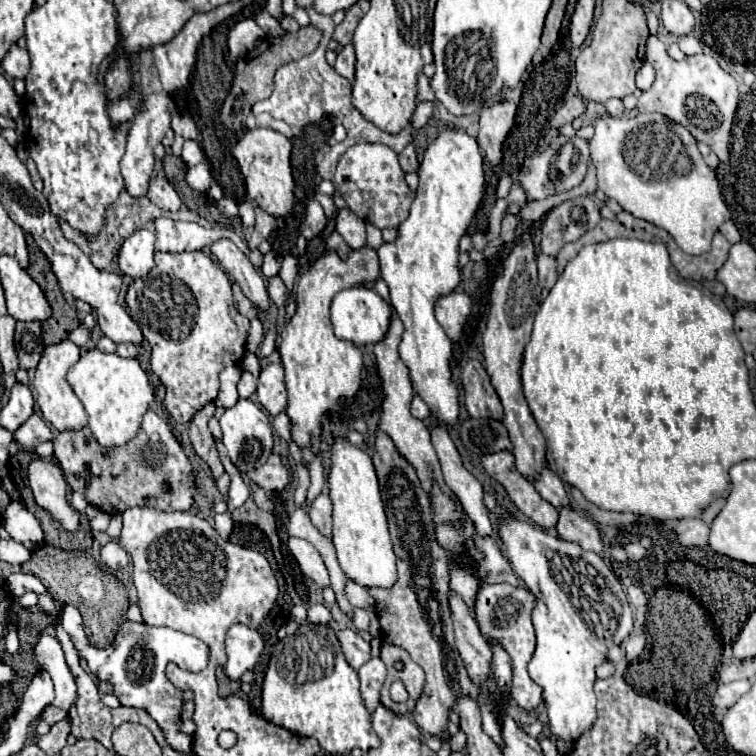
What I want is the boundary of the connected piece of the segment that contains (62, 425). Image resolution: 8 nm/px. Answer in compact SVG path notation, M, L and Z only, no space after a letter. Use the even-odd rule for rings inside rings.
M63 340L59 344L47 346L41 362L35 370L35 380L33 386L37 390L37 404L41 408L43 420L57 432L65 432L65 430L81 430L87 426L87 414L83 412L83 404L79 402L79 398L71 392L65 376L67 370L79 360L79 348L75 344L71 344L71 340Z

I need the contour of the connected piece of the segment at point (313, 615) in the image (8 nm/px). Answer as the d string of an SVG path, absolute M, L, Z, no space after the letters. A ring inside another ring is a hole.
M313 604L307 612L307 620L313 624L327 624L331 622L331 612L325 608L325 604Z

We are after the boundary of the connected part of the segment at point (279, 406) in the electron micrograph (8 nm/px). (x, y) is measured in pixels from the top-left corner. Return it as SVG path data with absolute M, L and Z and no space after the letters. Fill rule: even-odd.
M269 364L261 370L257 398L271 416L277 416L285 410L287 392L285 392L285 384L283 384L283 366L281 364Z

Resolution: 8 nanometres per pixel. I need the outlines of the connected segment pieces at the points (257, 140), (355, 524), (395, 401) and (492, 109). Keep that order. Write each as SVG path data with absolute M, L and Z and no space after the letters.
M251 128L229 148L231 156L237 160L239 170L245 178L247 196L257 202L261 210L271 216L285 216L293 208L293 174L291 174L291 142L273 128Z
M345 438L333 444L329 494L333 500L333 544L347 580L365 588L391 588L397 582L397 558L369 454L351 446Z
M391 306L391 324L389 324L389 330L385 334L385 338L381 342L375 344L375 356L377 356L377 368L379 368L379 374L381 374L381 380L383 380L383 392L385 392L385 400L383 400L383 414L381 414L381 420L379 420L379 428L385 430L391 440L395 442L397 450L401 452L403 458L407 458L413 468L417 470L417 476L421 480L421 486L423 490L429 492L431 488L431 482L437 480L441 490L453 498L453 492L447 488L447 484L443 482L443 476L441 476L441 468L439 468L439 460L435 456L435 448L431 444L431 438L429 438L429 432L427 432L427 426L425 422L413 418L409 414L409 406L411 406L411 400L413 400L413 384L411 384L411 376L409 376L409 368L405 366L405 362L401 360L399 356L399 344L401 344L401 338L403 338L403 322L401 318L397 316L397 312L393 310Z
M501 100L481 110L477 140L481 150L485 152L485 158L491 164L499 164L501 160L501 146L503 146L503 140L507 138L507 132L513 126L515 110L517 106L511 100Z

